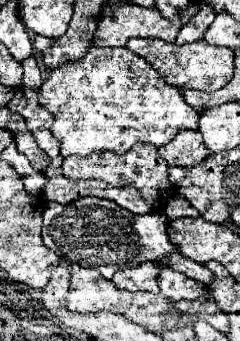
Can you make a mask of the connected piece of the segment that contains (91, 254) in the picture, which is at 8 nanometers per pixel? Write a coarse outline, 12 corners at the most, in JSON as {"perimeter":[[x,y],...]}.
{"perimeter":[[80,197],[44,209],[42,241],[60,259],[116,269],[170,257],[204,285],[206,265],[176,253],[164,213],[136,215]]}

